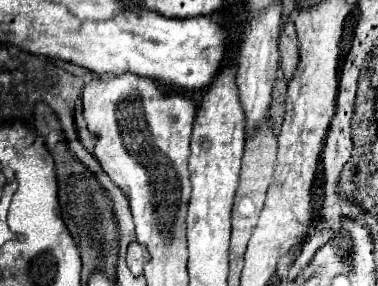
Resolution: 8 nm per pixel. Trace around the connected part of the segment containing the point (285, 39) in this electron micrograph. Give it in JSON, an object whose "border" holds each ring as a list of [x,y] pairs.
{"border":[[[286,22],[282,32],[280,32],[280,44],[278,50],[282,52],[282,60],[280,60],[280,70],[284,72],[284,76],[290,80],[296,72],[296,64],[300,60],[300,50],[298,50],[298,38],[296,38],[296,30],[292,22]]]}

